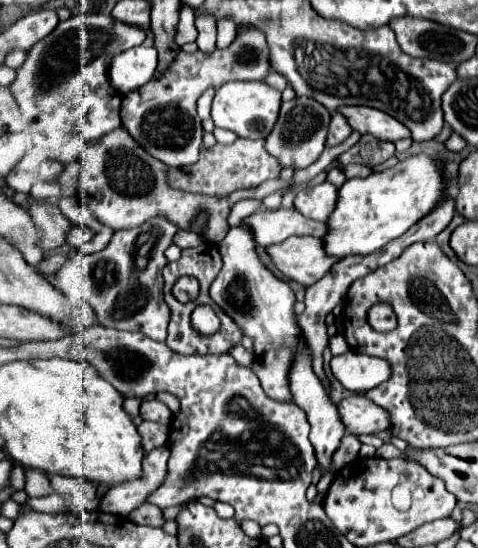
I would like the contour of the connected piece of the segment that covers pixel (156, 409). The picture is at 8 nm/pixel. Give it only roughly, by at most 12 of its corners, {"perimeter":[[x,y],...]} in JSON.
{"perimeter":[[158,399],[142,401],[140,417],[170,425],[172,411]]}

